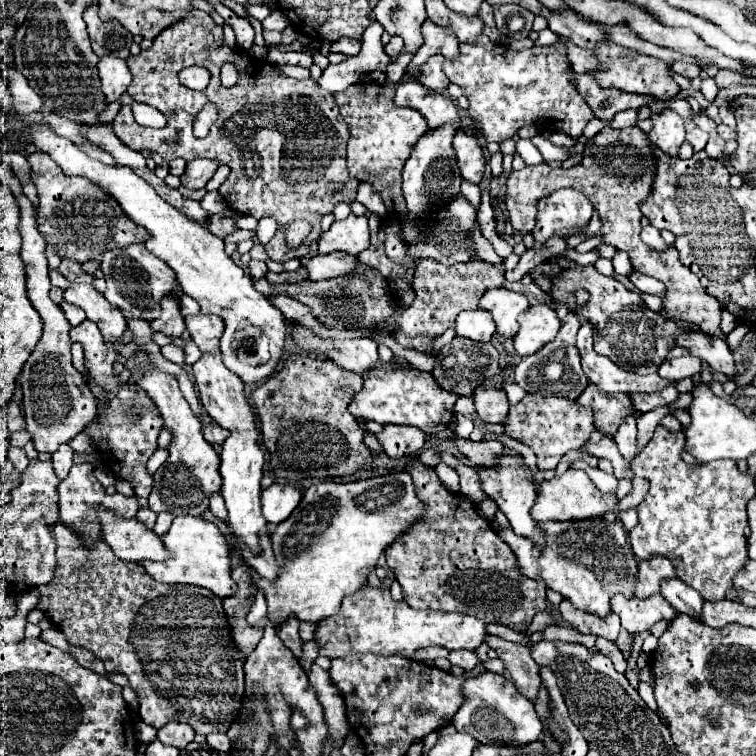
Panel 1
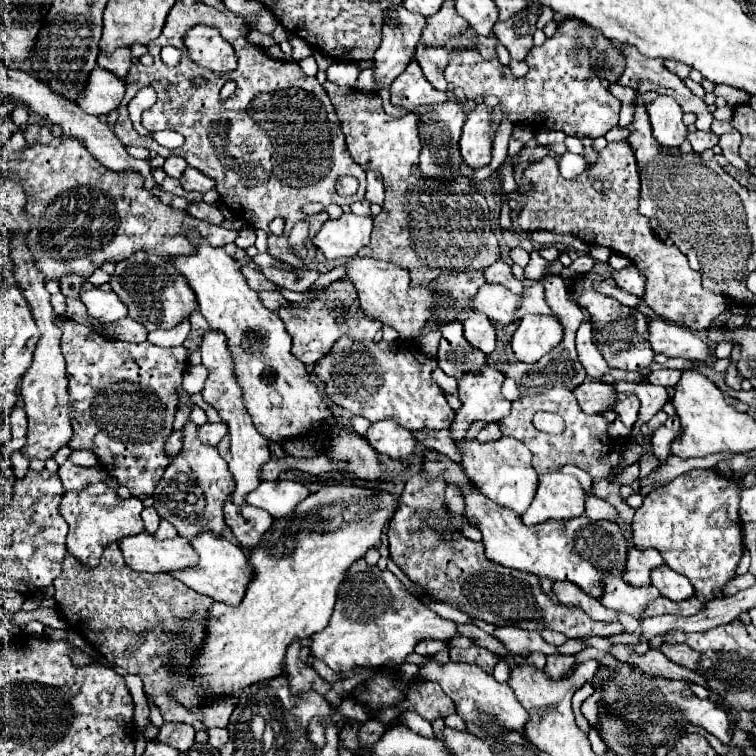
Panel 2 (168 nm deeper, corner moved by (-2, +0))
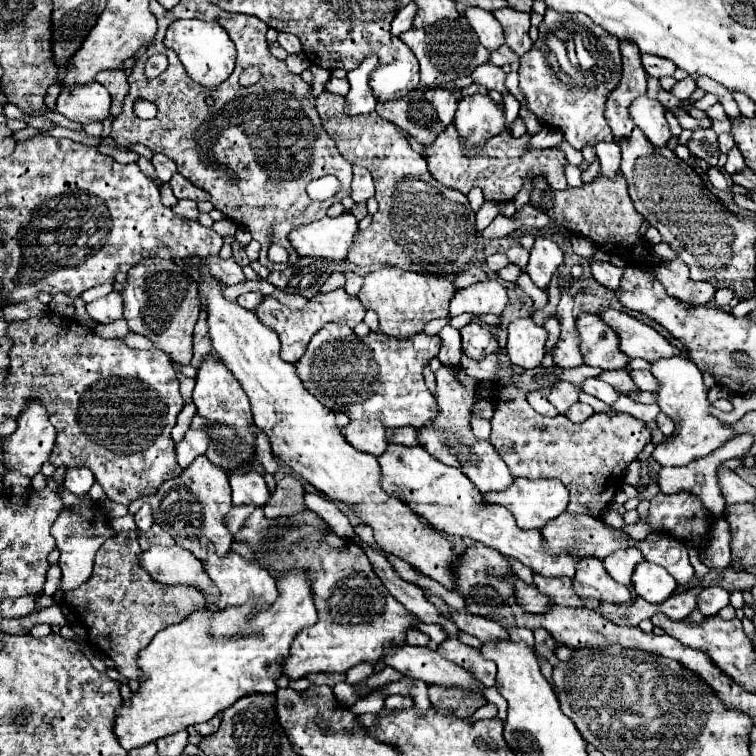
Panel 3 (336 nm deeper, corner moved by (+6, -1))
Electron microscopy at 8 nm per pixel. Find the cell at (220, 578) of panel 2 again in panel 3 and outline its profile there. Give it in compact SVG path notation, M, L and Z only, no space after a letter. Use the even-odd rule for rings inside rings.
M213 547L207 549L207 559L203 561L203 569L221 593L217 607L243 605L243 603L249 603L251 597L255 597L255 595L261 595L265 599L265 603L273 603L277 599L277 587L275 587L273 577L269 575L269 571L263 569L261 565L257 565L257 563L251 563L251 561L243 559L241 555L237 555L233 551L229 551L225 557L219 557Z

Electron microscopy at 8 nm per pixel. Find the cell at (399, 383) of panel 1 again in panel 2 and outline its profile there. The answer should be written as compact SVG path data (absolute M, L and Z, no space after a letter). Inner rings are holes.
M341 336L337 344L333 344L333 352L329 356L323 356L315 364L315 374L323 382L323 392L331 402L337 406L349 410L351 414L363 416L369 422L379 422L379 420L395 420L399 426L407 430L421 430L421 428L431 428L431 430L443 430L449 428L455 412L447 404L443 390L435 384L431 378L431 372L437 368L437 356L425 356L415 348L415 342L405 342L405 340L395 340L395 342L357 342L349 336Z

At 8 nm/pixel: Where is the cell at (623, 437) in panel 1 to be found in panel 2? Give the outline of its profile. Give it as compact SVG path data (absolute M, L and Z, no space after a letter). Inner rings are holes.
M617 392L617 404L613 406L613 410L621 416L621 420L627 428L633 428L637 414L639 414L639 400L637 400L637 396Z

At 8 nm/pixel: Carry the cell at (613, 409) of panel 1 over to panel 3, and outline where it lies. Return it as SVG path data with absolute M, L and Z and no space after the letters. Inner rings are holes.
M559 381L559 385L551 387L551 393L547 395L547 399L555 405L559 413L567 413L571 405L579 401L579 393L581 393L581 387L567 383L567 381Z

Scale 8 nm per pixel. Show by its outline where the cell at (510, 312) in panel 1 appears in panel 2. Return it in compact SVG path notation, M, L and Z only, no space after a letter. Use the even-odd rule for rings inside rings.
M483 284L473 298L473 308L487 314L491 322L497 324L511 324L513 314L519 304L519 294L513 294L501 284Z

